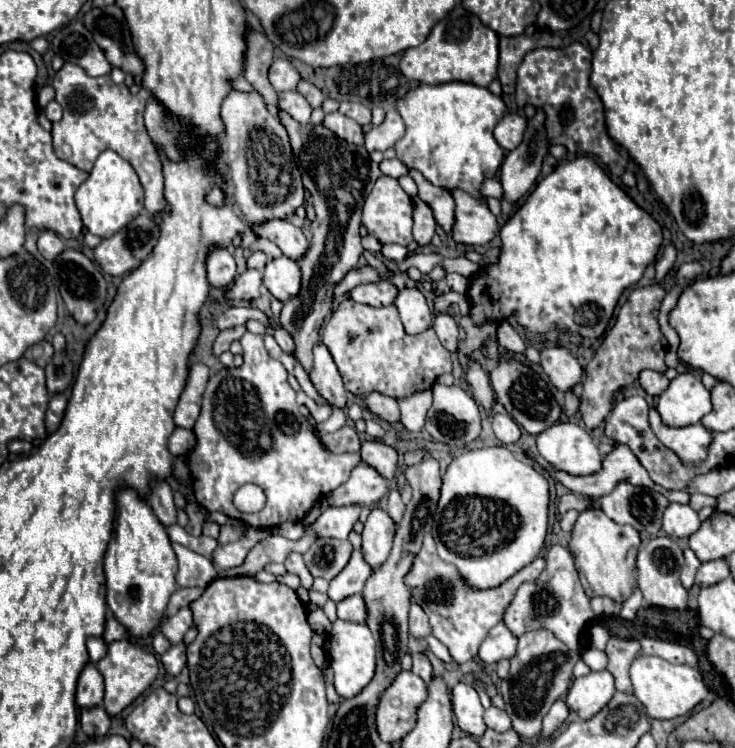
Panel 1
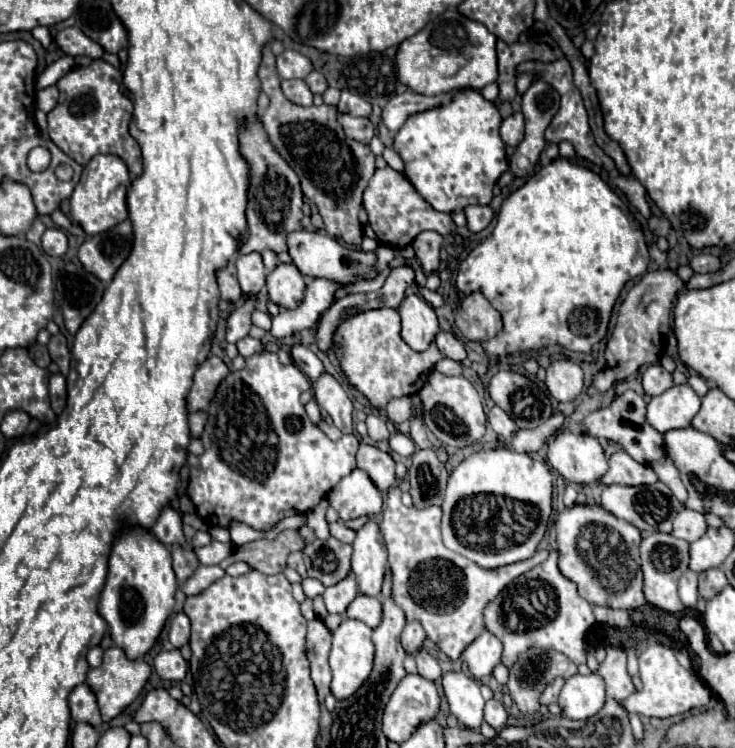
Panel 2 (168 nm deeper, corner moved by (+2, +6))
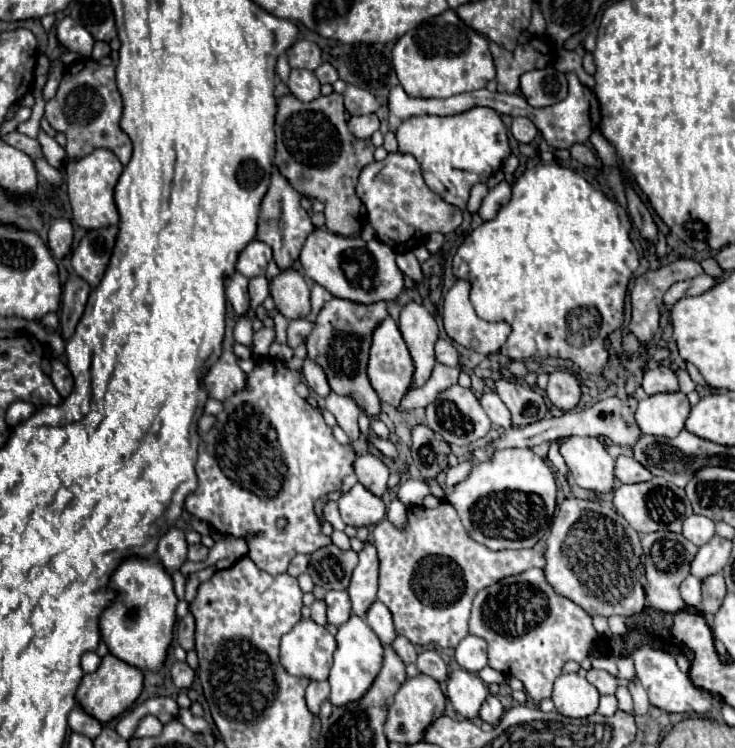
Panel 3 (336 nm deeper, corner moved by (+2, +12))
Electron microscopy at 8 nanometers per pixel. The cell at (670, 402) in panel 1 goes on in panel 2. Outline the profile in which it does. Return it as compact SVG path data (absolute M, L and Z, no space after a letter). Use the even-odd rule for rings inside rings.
M687 382L679 386L675 384L663 394L651 398L647 404L647 422L661 434L673 428L685 428L699 412L699 406L701 398Z

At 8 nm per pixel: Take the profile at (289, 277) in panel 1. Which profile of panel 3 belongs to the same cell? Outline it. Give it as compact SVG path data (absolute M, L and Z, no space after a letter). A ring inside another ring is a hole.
M283 270L271 282L271 296L275 300L275 308L287 318L297 320L305 318L311 312L309 304L309 286L297 270Z

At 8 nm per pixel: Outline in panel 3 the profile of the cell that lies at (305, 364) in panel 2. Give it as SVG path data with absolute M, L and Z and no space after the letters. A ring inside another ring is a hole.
M305 358L305 366L303 366L303 378L307 382L307 386L319 396L325 400L325 396L329 396L331 388L327 384L327 378L325 378L325 372L321 370L319 364L315 364L313 360Z

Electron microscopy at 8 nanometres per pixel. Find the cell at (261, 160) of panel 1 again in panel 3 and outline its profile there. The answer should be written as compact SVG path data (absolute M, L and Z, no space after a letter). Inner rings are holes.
M273 170L269 192L263 198L261 212L259 212L259 228L257 228L257 240L269 244L273 248L273 260L277 262L279 270L291 268L293 262L299 258L299 252L307 240L307 236L315 230L309 214L299 204L301 194L295 192L289 182L279 174L279 170Z

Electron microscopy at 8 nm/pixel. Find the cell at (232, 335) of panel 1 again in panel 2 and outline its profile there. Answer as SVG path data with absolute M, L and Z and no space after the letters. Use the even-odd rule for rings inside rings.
M249 296L249 300L239 306L235 312L231 312L227 320L227 342L237 342L249 334L251 328L251 312L255 310L257 298Z

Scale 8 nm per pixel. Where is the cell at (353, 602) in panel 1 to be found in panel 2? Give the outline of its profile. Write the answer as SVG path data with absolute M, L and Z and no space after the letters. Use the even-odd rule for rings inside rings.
M357 594L355 600L347 606L345 616L361 620L369 628L375 628L381 622L381 602L379 602L379 598Z

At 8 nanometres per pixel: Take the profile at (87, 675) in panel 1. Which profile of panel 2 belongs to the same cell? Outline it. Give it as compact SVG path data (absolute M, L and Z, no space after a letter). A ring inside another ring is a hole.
M83 682L81 686L73 688L73 692L69 694L69 708L71 708L71 716L75 722L87 722L101 730L103 722L101 722L97 698L93 690L89 688L89 684Z

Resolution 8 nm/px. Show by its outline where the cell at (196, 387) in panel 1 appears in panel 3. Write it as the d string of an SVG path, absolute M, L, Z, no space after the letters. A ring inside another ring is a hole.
M223 352L219 362L209 370L205 378L205 386L209 390L209 396L215 400L225 400L225 396L231 396L237 392L237 388L245 388L247 374L237 366L237 358L233 352Z

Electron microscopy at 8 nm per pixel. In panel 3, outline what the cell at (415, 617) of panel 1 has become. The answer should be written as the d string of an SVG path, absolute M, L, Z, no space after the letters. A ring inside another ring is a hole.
M397 636L393 642L393 650L397 652L397 656L403 660L403 664L413 664L417 660L417 650L415 646L405 638L405 636Z

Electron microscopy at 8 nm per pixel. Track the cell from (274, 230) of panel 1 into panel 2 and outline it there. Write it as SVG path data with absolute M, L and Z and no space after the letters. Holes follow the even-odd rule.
M295 230L287 238L287 248L289 248L289 256L293 258L293 264L299 268L299 272L303 272L305 276L311 276L311 278L329 278L329 280L335 280L335 282L347 286L361 278L369 280L369 278L377 276L377 270L375 270L377 254L375 252L349 250L343 244L339 244L335 238L329 238L327 234Z

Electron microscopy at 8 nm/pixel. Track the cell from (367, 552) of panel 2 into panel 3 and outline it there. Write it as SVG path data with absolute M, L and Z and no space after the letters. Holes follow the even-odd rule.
M365 544L365 550L359 552L359 564L347 588L351 598L351 614L363 618L369 606L377 600L377 572L379 572L377 550L373 544Z

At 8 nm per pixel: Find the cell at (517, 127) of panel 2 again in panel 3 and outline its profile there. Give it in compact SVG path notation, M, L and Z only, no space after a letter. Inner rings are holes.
M513 118L513 124L511 124L511 134L519 140L519 142L531 142L535 136L537 136L537 128L535 124L529 120L529 118Z

